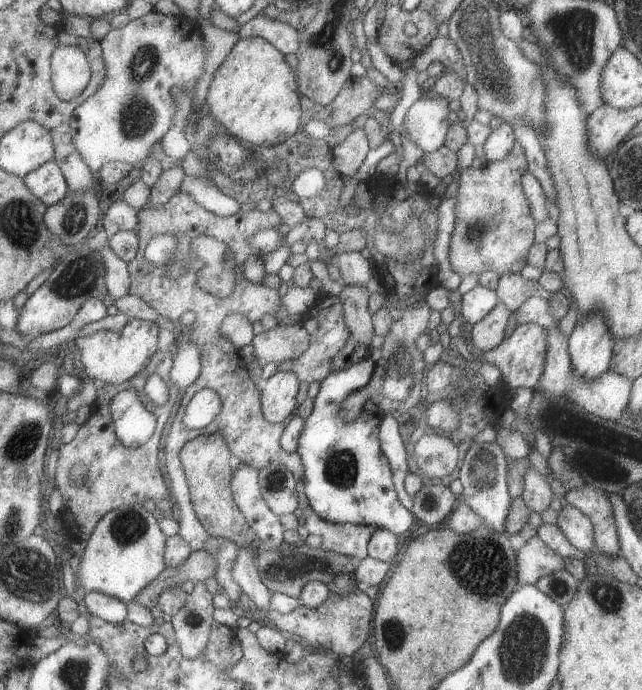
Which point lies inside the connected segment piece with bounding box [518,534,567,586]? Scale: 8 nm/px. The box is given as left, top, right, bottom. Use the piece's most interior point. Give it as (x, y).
(536, 559)

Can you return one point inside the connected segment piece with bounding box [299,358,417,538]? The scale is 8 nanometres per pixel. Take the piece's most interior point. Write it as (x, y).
(349, 479)

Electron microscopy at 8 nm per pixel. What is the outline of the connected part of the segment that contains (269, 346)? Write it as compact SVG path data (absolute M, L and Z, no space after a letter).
M278 324L256 333L252 342L260 365L270 362L277 364L302 358L310 350L311 334L304 324Z

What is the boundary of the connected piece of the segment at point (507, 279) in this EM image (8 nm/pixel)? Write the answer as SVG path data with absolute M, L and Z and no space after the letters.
M508 273L501 278L497 291L501 302L505 302L510 310L516 312L526 304L528 298L538 295L540 289L538 282L527 280L521 273Z

